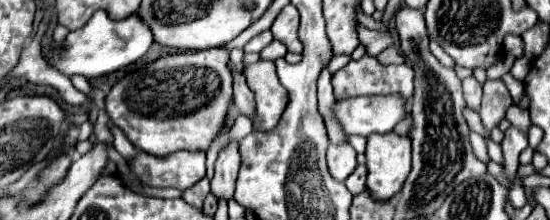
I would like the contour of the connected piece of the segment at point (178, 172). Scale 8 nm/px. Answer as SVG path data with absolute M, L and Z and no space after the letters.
M177 151L177 153L167 155L167 157L153 157L147 153L139 153L129 167L131 167L133 175L145 185L177 187L183 191L205 177L205 151Z

